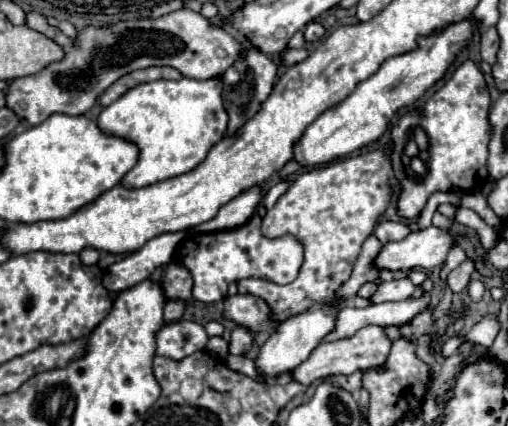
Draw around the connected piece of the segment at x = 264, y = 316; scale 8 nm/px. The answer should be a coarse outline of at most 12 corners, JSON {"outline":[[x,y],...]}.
{"outline":[[253,295],[225,299],[225,319],[255,335],[259,347],[279,321]]}

